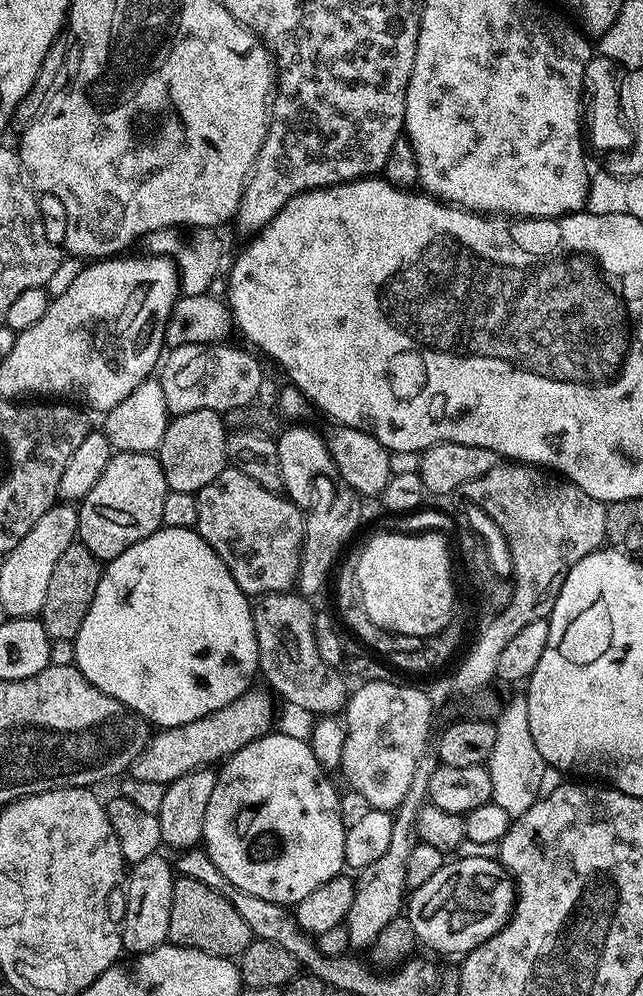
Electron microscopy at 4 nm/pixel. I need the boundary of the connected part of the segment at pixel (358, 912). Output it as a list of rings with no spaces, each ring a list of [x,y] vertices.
[[[398,834],[394,838],[390,838],[390,850],[386,850],[386,854],[382,854],[382,858],[378,858],[378,862],[366,866],[359,873],[354,903],[350,905],[350,914],[346,921],[353,949],[358,950],[362,947],[365,949],[370,946],[386,924],[395,916],[401,915],[402,909],[405,907],[406,858],[414,843],[413,837],[408,836]]]

